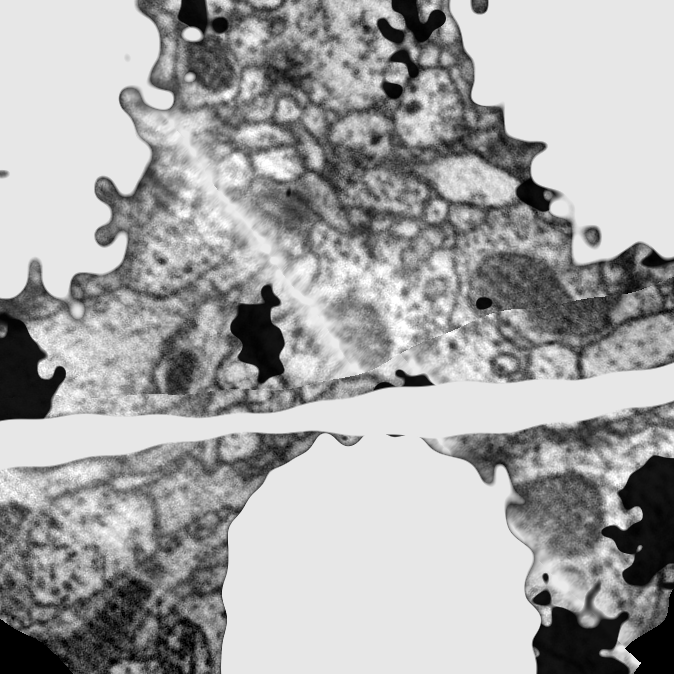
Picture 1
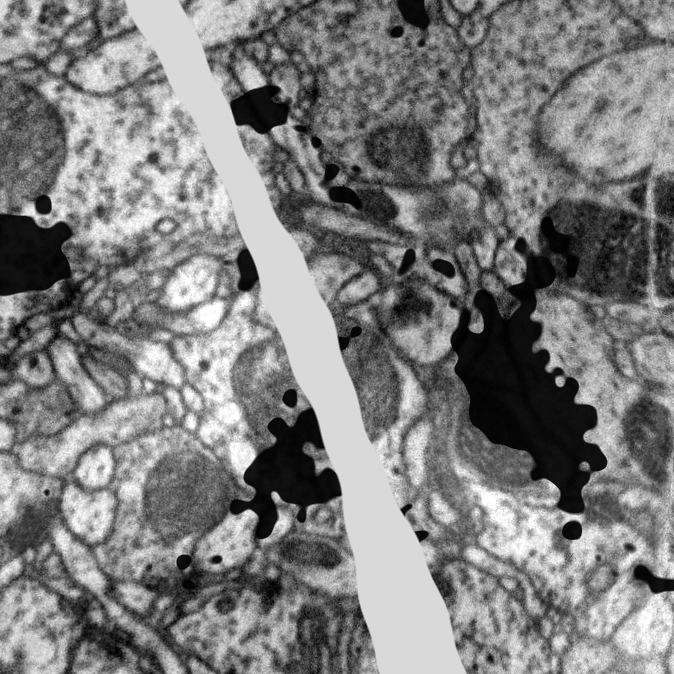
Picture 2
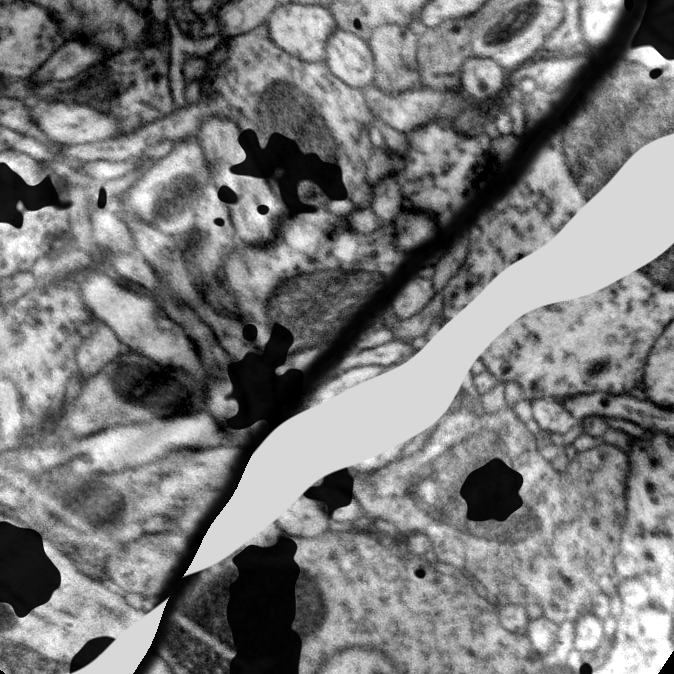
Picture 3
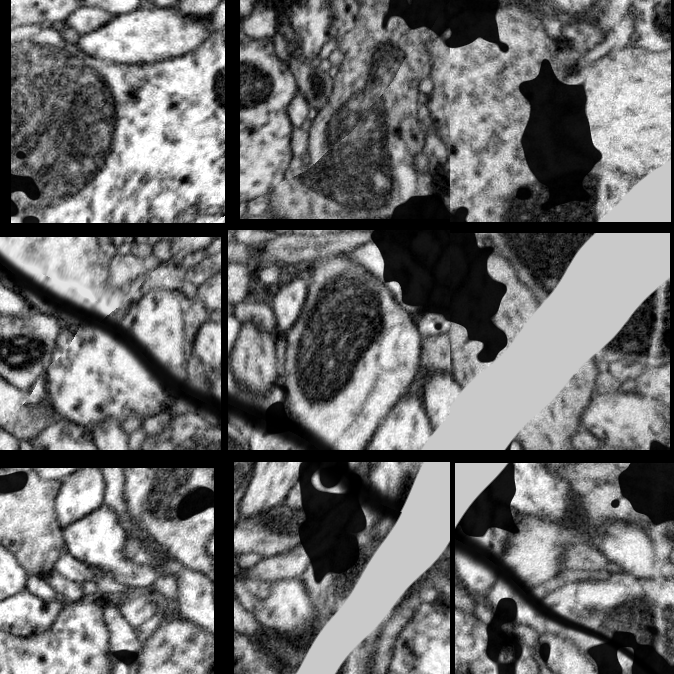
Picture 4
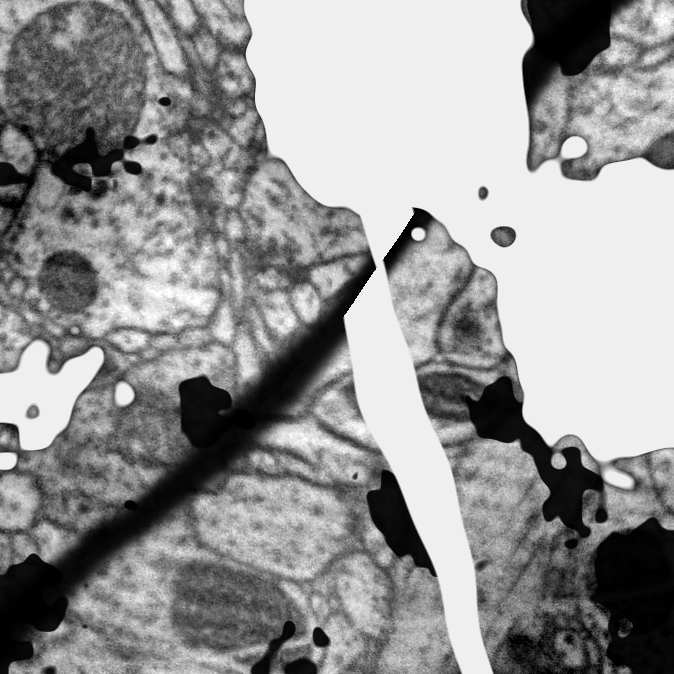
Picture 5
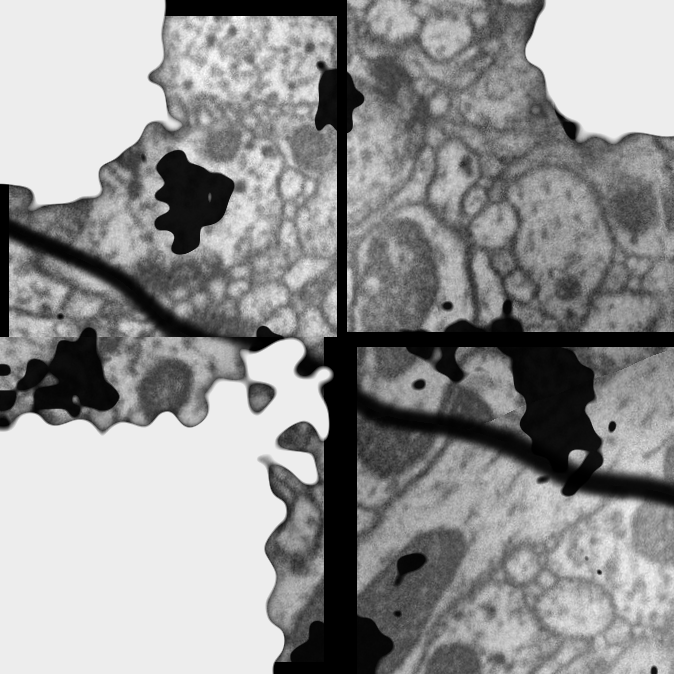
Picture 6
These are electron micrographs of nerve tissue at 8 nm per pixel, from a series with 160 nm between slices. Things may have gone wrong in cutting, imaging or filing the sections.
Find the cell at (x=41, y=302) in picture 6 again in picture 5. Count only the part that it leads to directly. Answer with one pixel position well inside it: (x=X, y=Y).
(x=182, y=12)

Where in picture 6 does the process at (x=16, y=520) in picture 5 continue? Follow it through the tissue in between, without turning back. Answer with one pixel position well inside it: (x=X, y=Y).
(x=389, y=17)

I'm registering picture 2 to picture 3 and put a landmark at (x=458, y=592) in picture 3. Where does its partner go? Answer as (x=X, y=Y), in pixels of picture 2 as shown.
(x=485, y=93)

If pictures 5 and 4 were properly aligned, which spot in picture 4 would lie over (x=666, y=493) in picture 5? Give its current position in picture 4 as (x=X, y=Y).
(x=564, y=637)

